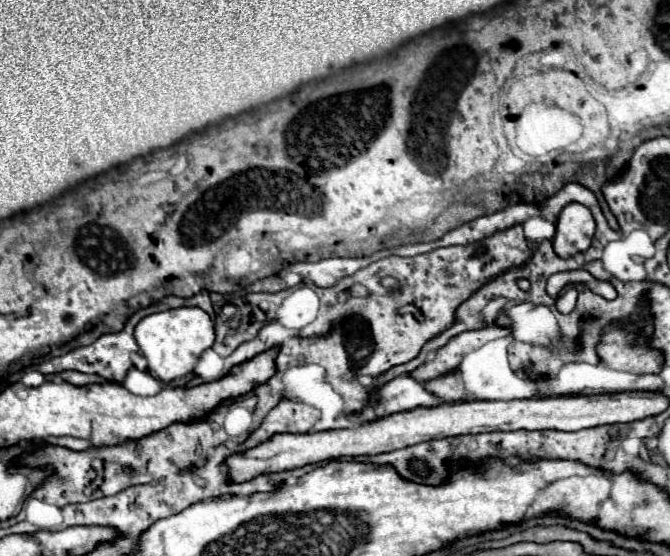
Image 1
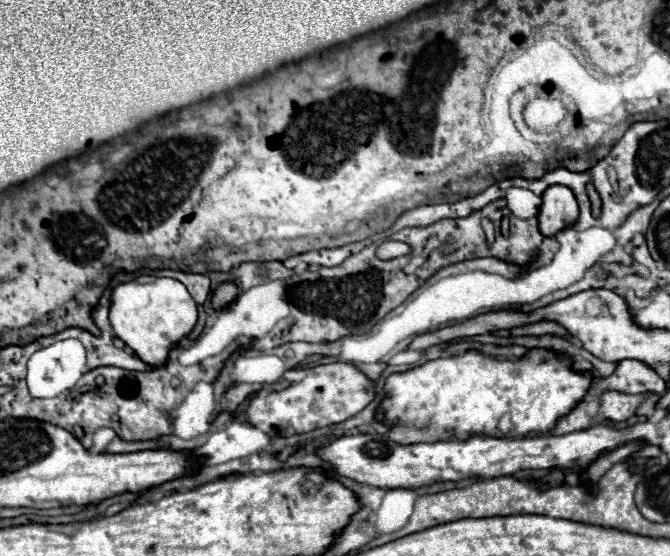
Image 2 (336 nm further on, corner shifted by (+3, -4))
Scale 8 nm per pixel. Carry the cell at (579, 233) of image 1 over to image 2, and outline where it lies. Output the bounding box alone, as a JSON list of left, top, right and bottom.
[539,186,579,236]

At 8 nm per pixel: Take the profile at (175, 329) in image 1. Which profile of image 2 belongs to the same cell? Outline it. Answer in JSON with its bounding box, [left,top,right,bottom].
[109,274,197,366]

